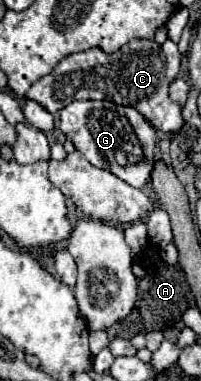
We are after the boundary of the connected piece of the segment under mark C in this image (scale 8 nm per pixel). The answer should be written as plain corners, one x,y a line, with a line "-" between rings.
138,38
130,40
118,52
102,52
100,48
90,48
86,52
76,52
66,56
48,76
40,78
28,92
30,100
42,104
48,112
56,114
72,100
112,100
114,104
126,104
138,108
146,116
148,124
154,124
158,132
178,132
184,124
182,108
168,98
168,86
174,74
180,70
178,46
168,38
164,44
154,40

